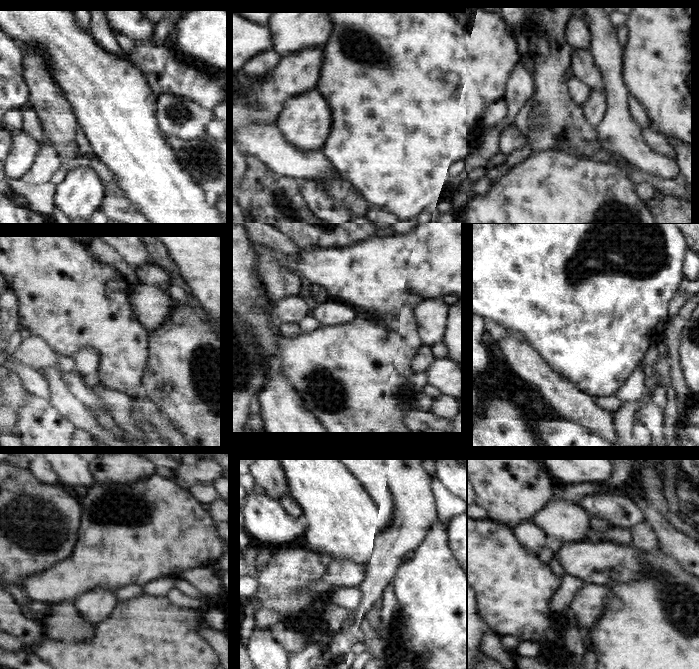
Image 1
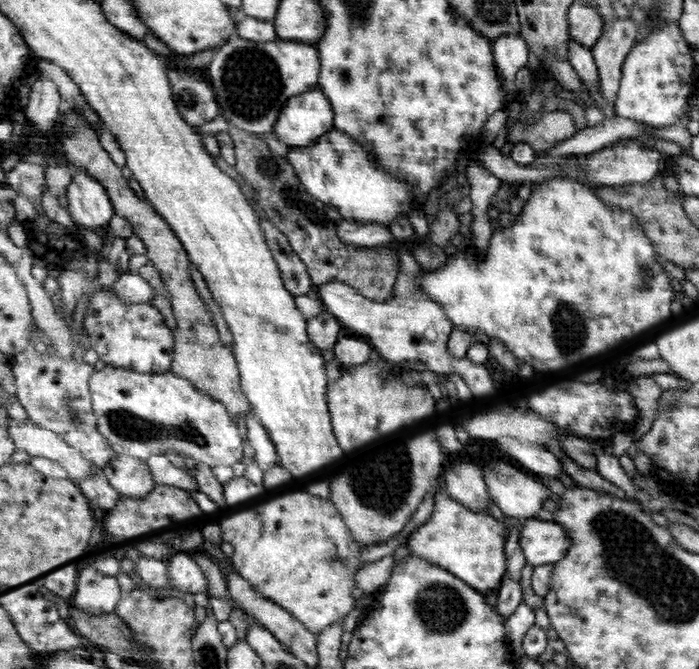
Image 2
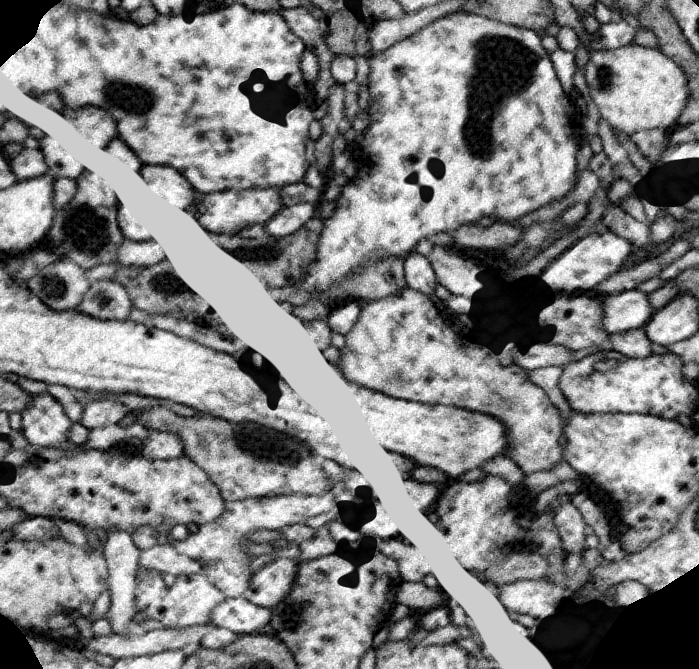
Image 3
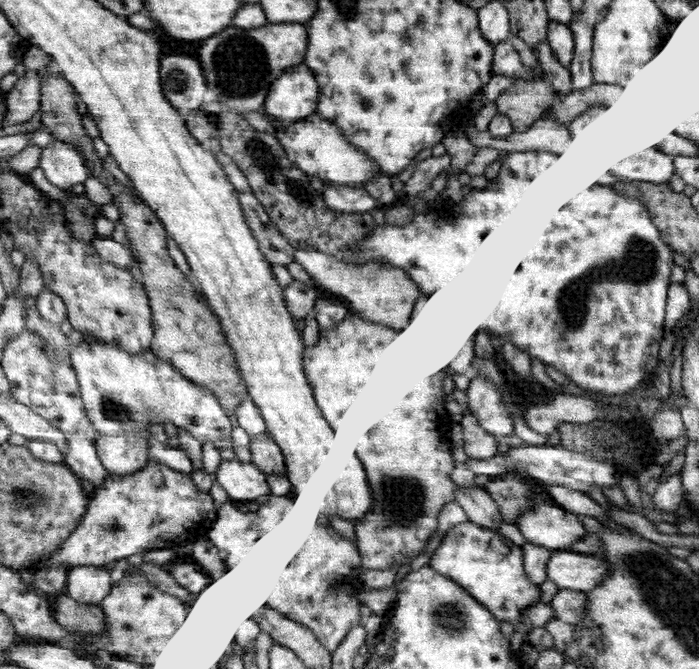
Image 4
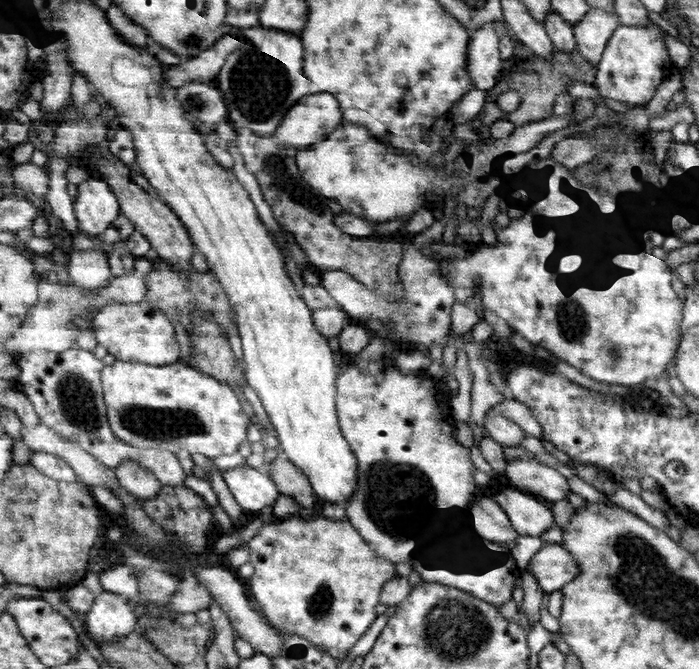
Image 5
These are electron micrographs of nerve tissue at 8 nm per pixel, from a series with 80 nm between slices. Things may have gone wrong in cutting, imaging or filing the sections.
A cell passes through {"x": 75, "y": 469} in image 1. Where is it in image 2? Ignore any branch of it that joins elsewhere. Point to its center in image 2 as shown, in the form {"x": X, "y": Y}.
{"x": 99, "y": 490}

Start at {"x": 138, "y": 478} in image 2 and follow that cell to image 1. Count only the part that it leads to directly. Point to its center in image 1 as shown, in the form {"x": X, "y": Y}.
{"x": 123, "y": 466}

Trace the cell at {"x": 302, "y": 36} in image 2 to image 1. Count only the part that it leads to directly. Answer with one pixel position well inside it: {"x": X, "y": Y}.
{"x": 300, "y": 22}

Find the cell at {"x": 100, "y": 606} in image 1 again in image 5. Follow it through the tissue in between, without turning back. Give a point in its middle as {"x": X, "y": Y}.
{"x": 113, "y": 619}

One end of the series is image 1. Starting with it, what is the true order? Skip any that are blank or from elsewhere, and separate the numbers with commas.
1, 3, 4, 2, 5

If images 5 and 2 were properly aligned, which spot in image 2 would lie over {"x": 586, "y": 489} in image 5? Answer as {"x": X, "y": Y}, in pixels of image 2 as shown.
{"x": 565, "y": 461}

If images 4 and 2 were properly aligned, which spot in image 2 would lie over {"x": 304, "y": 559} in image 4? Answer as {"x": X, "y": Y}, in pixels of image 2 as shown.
{"x": 284, "y": 530}

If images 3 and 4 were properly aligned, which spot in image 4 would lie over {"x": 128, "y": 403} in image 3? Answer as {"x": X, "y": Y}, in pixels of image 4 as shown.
{"x": 137, "y": 203}

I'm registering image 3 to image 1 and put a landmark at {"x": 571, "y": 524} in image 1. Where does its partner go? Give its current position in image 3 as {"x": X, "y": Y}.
{"x": 643, "y": 304}

